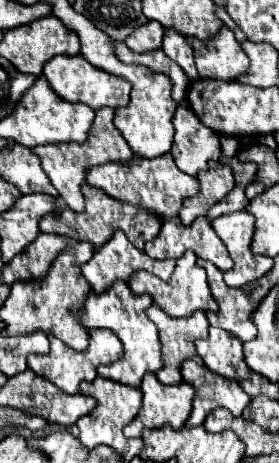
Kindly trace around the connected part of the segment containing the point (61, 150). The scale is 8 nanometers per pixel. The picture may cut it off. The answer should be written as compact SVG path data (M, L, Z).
M99 108L95 112L91 132L83 144L43 144L43 148L33 148L33 152L41 158L41 166L43 166L45 174L49 176L51 184L57 188L61 200L67 206L71 206L73 210L83 210L81 184L85 182L85 174L87 174L87 168L91 168L91 164L129 162L133 158L129 144L123 140L121 132L113 126L113 110L111 108Z

